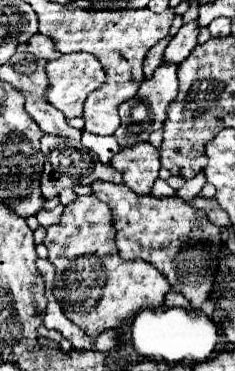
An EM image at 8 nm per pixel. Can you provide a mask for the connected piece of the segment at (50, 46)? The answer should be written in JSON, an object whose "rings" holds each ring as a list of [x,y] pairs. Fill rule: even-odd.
{"rings":[[[36,34],[30,38],[30,48],[28,52],[32,52],[36,58],[46,58],[46,60],[56,60],[62,52],[56,50],[56,44],[54,40],[50,40],[50,36],[44,36],[44,34]]]}

